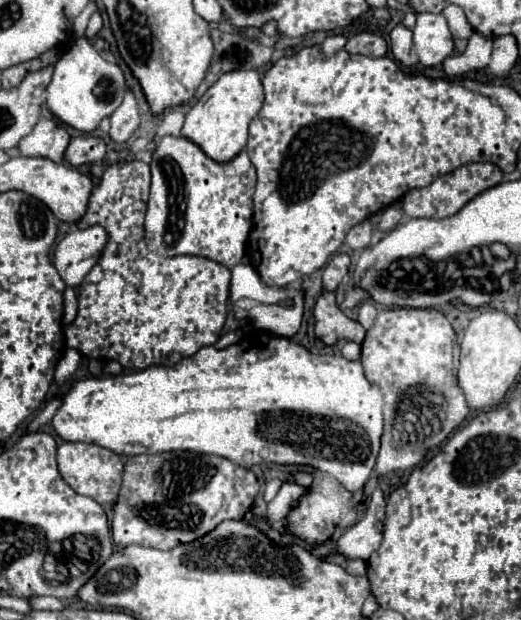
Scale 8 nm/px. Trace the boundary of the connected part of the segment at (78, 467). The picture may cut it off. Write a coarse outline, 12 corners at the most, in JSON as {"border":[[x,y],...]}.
{"border":[[84,442],[58,446],[64,482],[98,504],[118,498],[124,464]]}

